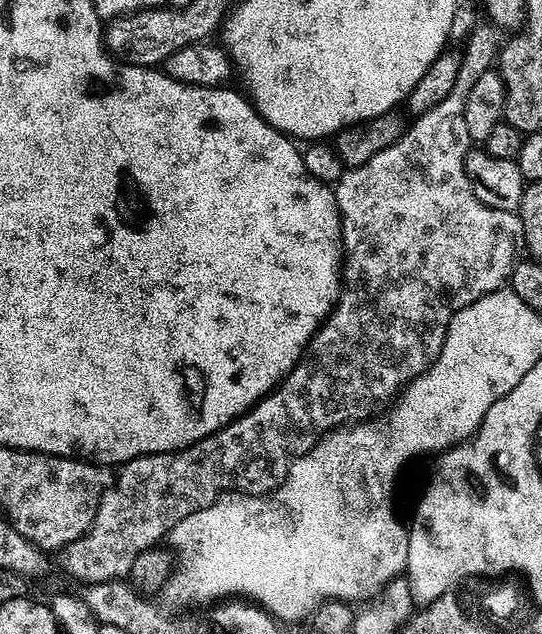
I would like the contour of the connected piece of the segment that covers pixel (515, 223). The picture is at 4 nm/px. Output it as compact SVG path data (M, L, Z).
M490 21L479 22L478 26L472 29L472 33L466 38L465 44L461 48L458 72L452 93L448 93L448 97L444 97L444 101L440 101L440 105L436 105L436 109L428 109L424 114L417 116L413 120L414 127L407 126L404 134L388 149L384 149L384 153L376 153L376 157L372 157L372 161L368 161L359 167L349 168L338 180L333 192L338 202L338 212L342 215L344 262L340 268L342 289L338 292L338 301L331 309L330 316L322 322L318 332L311 337L302 360L287 373L286 378L269 395L266 395L259 403L255 403L240 418L233 419L227 427L222 427L216 433L196 441L191 447L185 447L182 451L169 451L159 455L141 455L132 461L121 464L120 474L115 478L113 487L109 488L103 495L96 517L90 528L86 530L86 534L81 535L79 539L72 541L64 548L66 567L76 578L81 580L81 584L126 579L132 569L132 561L136 561L136 557L140 557L140 553L144 553L144 549L161 544L179 521L200 509L208 509L208 505L215 503L222 495L229 495L234 492L240 495L269 495L274 492L282 483L286 482L294 462L308 454L320 442L322 436L329 435L331 431L341 429L349 423L355 424L373 420L377 416L374 415L377 411L384 410L390 402L391 406L410 382L423 375L438 358L450 328L450 319L457 311L472 305L481 295L487 295L507 286L514 264L519 258L518 247L520 251L524 243L522 218L512 211L492 209L480 202L476 193L472 193L472 185L468 181L468 173L466 172L466 155L472 149L472 140L468 133L468 125L464 125L464 109L466 108L468 93L472 89L472 85L476 85L478 78L484 77L484 73L495 66L503 42L503 28L495 26Z

